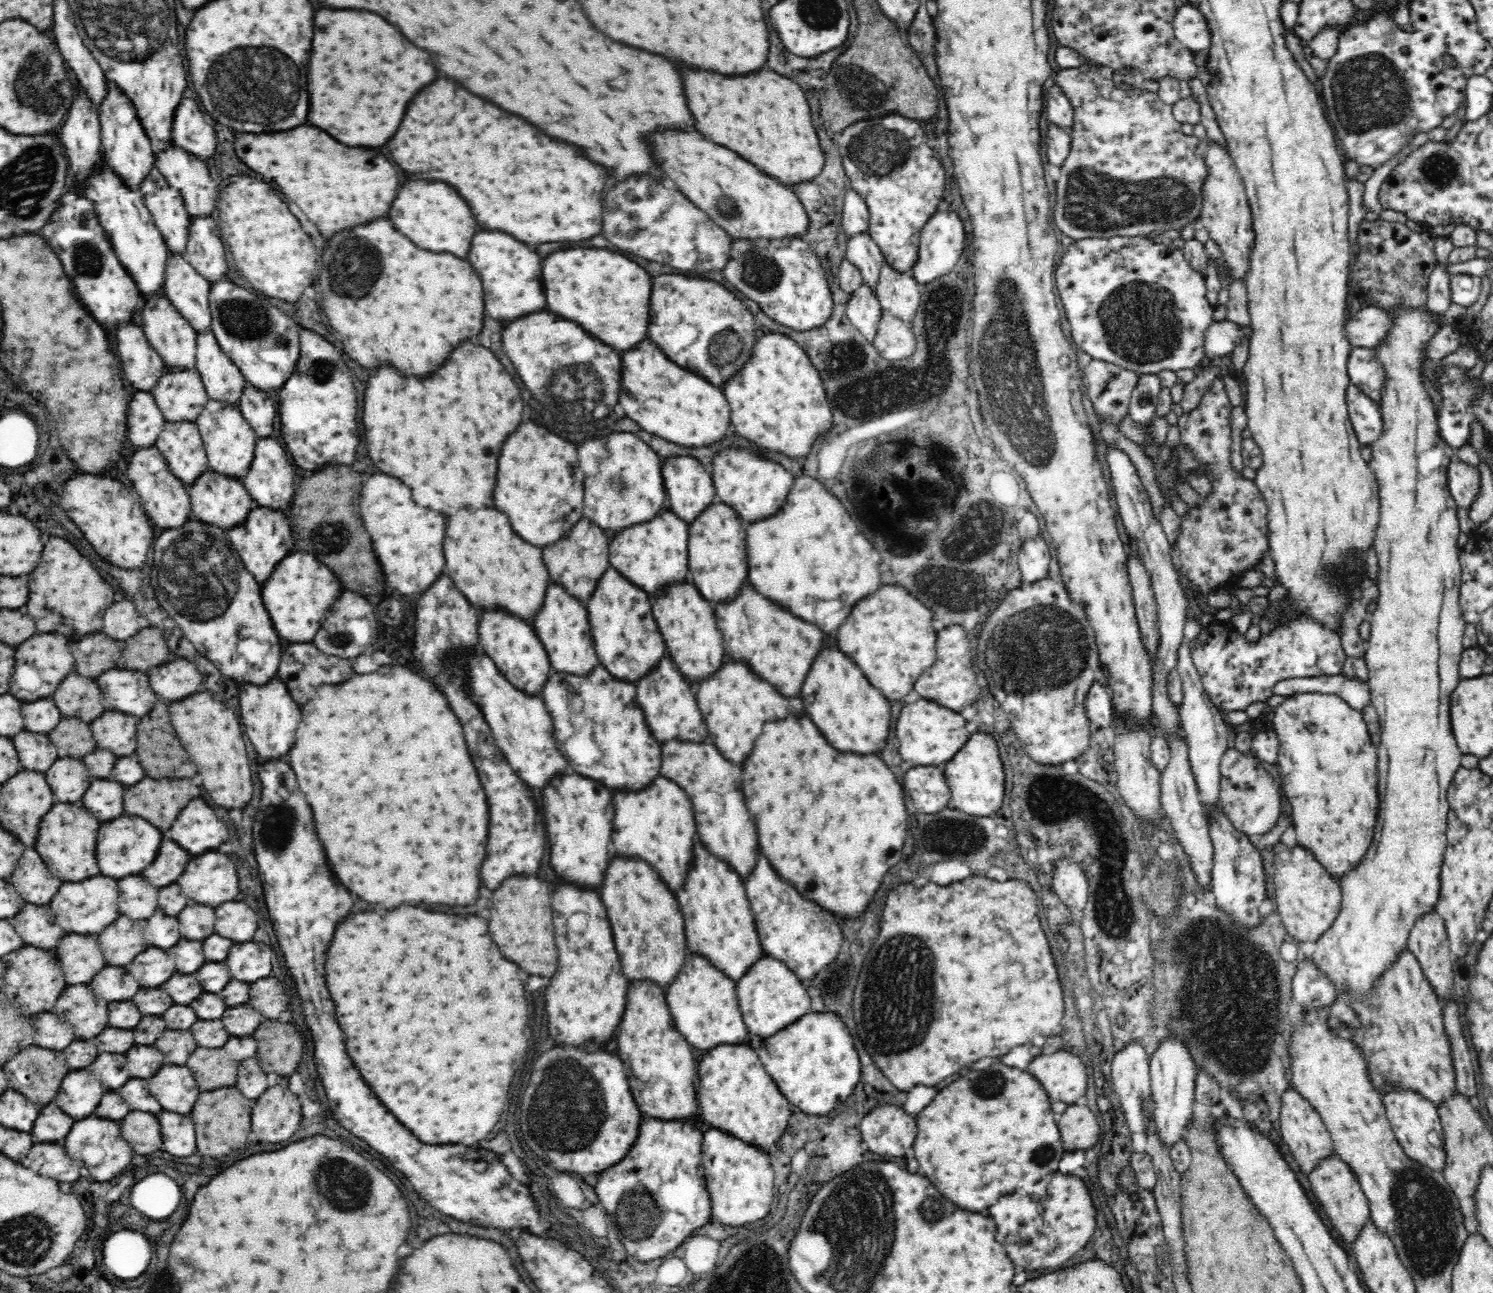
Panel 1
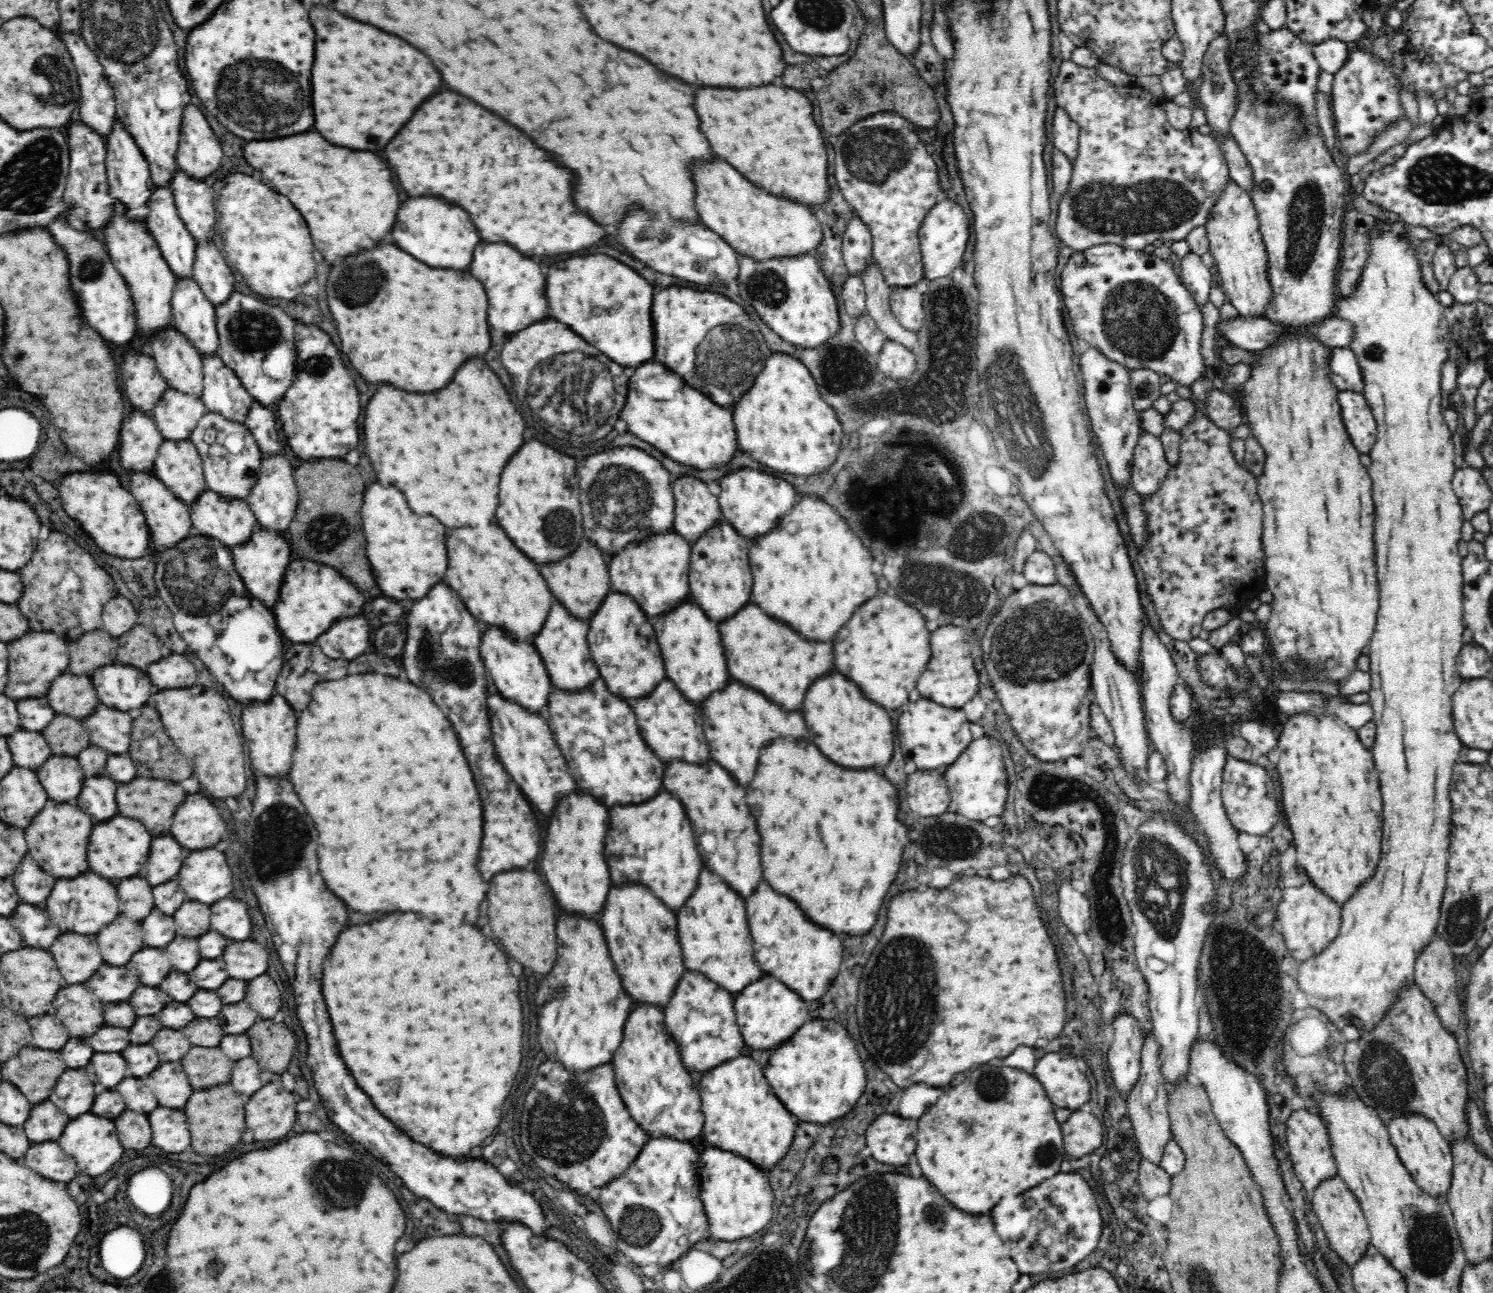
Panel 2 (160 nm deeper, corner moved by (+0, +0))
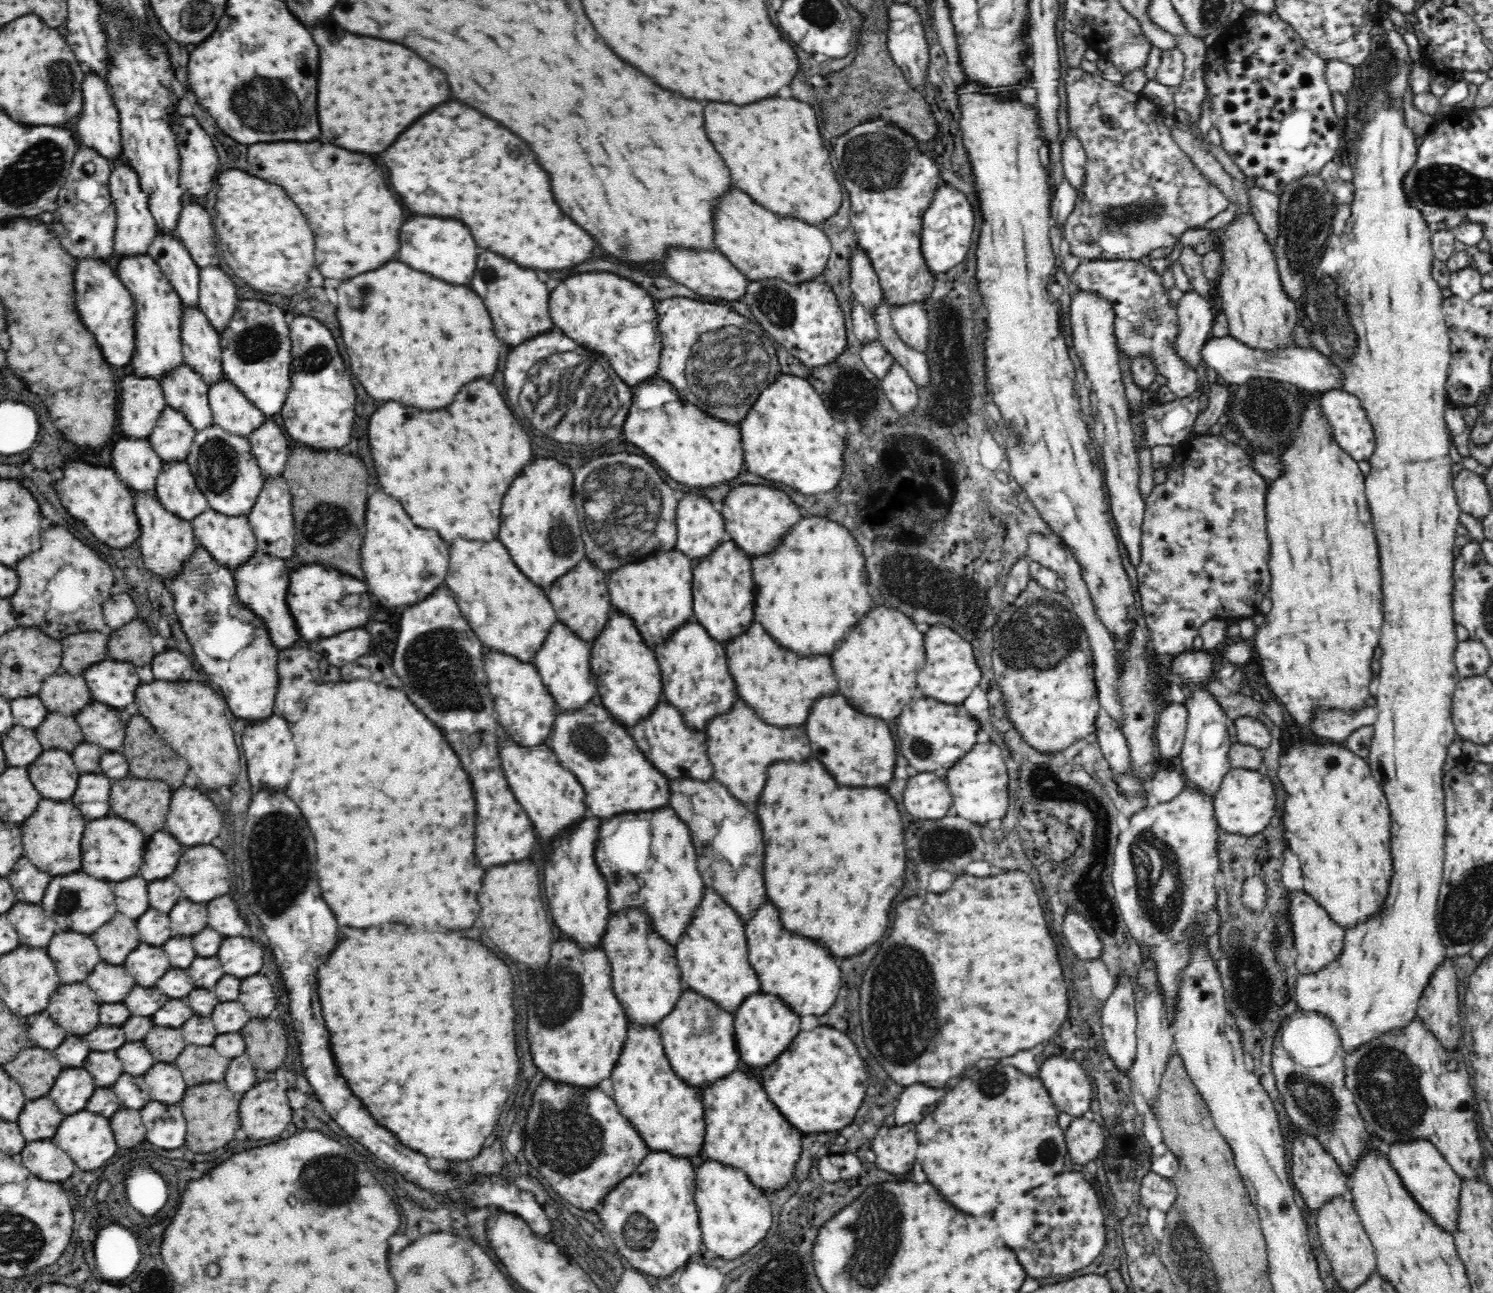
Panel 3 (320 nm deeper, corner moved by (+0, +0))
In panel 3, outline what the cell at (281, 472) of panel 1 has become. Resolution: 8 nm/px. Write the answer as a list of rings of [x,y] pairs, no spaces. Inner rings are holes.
[[[283,476],[265,479],[262,490],[253,504],[248,522],[257,540],[257,550],[270,553],[278,559],[288,560],[294,554],[295,528],[292,512],[292,495]]]

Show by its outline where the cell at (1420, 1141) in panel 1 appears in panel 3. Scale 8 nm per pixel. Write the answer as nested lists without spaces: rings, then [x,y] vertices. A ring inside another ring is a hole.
[[[1404,1140],[1391,1144],[1387,1153],[1388,1161],[1398,1173],[1404,1189],[1412,1195],[1412,1199],[1424,1209],[1424,1212],[1432,1217],[1436,1225],[1440,1225],[1453,1236],[1459,1223],[1461,1180],[1448,1161],[1440,1155],[1432,1141],[1428,1140]]]

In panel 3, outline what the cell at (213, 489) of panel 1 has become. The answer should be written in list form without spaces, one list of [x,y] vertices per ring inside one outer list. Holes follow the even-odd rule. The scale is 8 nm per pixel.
[[[208,509],[199,514],[191,523],[198,544],[204,547],[208,555],[216,559],[218,565],[228,569],[232,575],[257,552],[257,540],[247,516],[226,516],[214,509]]]

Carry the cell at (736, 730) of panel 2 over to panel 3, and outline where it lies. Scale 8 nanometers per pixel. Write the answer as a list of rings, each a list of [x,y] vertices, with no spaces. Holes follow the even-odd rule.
[[[742,700],[734,704],[734,708],[709,720],[705,728],[708,740],[708,758],[714,766],[714,776],[720,784],[724,784],[732,796],[740,802],[754,804],[760,798],[760,792],[766,784],[766,768],[780,760],[808,760],[810,756],[810,740],[806,736],[804,726],[800,728],[776,728],[762,722],[752,708],[748,708]]]

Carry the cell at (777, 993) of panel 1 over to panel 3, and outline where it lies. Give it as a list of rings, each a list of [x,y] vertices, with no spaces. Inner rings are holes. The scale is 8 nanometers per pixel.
[[[754,993],[749,996],[734,1014],[734,1036],[740,1062],[750,1068],[764,1068],[772,1064],[800,1032],[800,1017],[774,995]]]

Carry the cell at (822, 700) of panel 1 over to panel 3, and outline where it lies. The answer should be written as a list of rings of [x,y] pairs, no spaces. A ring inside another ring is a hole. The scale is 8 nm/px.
[[[832,696],[832,698],[822,698],[814,706],[806,722],[806,732],[814,756],[828,768],[828,772],[832,772],[832,778],[840,786],[888,788],[894,778],[896,742],[886,722],[856,712],[852,706],[846,704],[844,696]]]

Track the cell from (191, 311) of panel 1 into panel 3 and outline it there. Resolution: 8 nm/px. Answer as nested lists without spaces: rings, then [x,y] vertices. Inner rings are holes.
[[[199,307],[183,308],[181,317],[183,362],[210,388],[225,379],[221,365],[221,334],[208,323]]]

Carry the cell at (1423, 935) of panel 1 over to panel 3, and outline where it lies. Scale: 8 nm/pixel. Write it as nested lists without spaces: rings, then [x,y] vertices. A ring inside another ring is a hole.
[[[1448,956],[1446,960],[1436,969],[1432,978],[1428,981],[1417,1006],[1417,1016],[1420,1017],[1422,1025],[1440,1041],[1440,1047],[1444,1051],[1454,1051],[1460,1042],[1460,1002],[1458,1002],[1458,980],[1456,971],[1452,967],[1453,961]]]

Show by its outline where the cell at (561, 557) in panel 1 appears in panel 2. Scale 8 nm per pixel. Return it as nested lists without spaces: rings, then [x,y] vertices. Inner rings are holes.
[[[584,538],[580,546],[560,562],[540,566],[540,574],[546,578],[548,588],[557,602],[580,621],[590,622],[604,599],[612,592],[608,558],[588,538]]]

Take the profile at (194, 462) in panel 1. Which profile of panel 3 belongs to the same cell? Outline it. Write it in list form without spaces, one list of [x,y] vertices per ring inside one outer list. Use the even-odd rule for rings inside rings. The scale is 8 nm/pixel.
[[[187,461],[163,463],[155,482],[156,499],[166,511],[192,522],[209,508],[206,497],[196,486]]]

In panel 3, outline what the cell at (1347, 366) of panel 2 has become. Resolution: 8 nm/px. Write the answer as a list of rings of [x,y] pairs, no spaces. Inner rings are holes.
[[[1230,335],[1221,338],[1210,336],[1202,348],[1201,358],[1204,364],[1218,372],[1220,378],[1232,385],[1243,384],[1254,378],[1266,378],[1281,381],[1298,389],[1324,393],[1340,389],[1343,384],[1342,369],[1334,363],[1334,359],[1310,348],[1296,347],[1280,352],[1263,352],[1249,348]]]

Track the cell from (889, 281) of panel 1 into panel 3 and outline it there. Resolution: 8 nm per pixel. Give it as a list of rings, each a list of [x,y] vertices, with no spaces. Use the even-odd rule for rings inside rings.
[[[910,303],[893,305],[890,309],[890,317],[899,340],[914,351],[924,354],[928,351],[930,342],[930,328],[925,307],[921,303]]]

